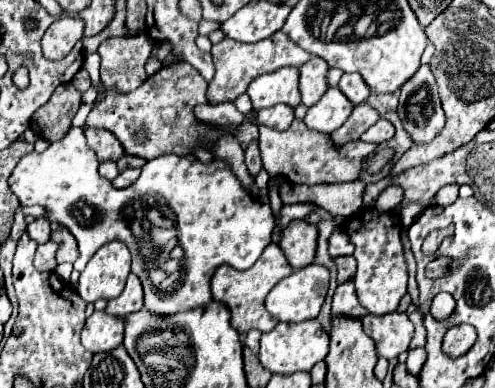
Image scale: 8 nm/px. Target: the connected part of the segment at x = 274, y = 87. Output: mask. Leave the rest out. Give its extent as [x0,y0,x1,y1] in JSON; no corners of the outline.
[246,67,300,111]

